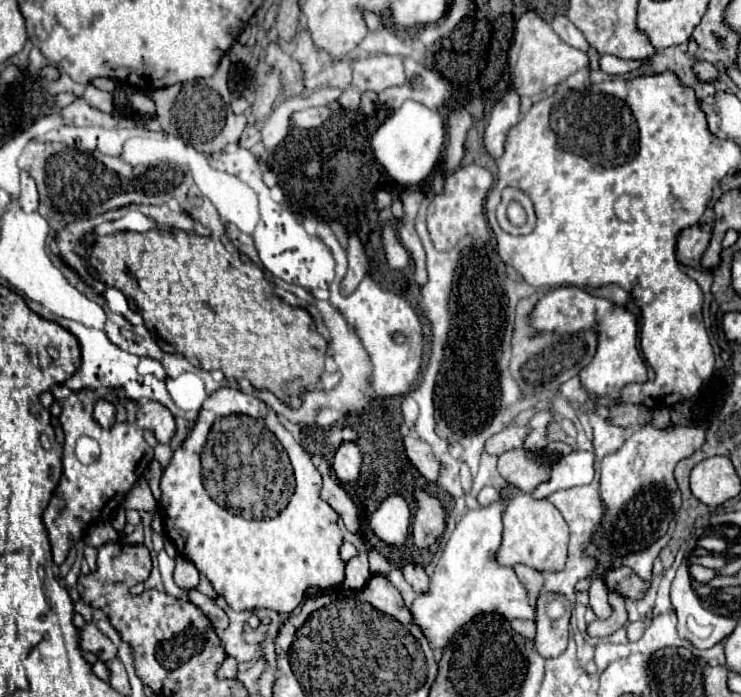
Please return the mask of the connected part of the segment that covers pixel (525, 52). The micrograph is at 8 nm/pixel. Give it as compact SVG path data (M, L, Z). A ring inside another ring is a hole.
M526 12L515 22L514 36L508 52L508 68L511 81L514 82L514 88L520 96L534 96L554 86L556 82L564 82L572 72L584 68L586 60L588 58L582 50L576 50L568 46L564 40L560 40L552 26L544 22L538 14Z

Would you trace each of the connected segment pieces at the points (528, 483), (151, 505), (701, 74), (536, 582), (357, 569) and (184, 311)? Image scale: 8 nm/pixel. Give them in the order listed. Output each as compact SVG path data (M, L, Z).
M524 448L504 452L498 458L500 476L508 484L520 488L522 492L530 492L540 482L548 480L550 468L552 466L548 462L542 462L542 456L538 456L534 452L528 452Z
M138 480L138 484L130 490L130 494L128 494L126 500L124 500L124 508L126 508L126 510L132 508L132 510L138 510L138 512L144 510L144 512L148 512L148 514L156 514L158 502L154 500L154 496L152 496L146 480Z
M696 62L694 70L698 72L698 78L700 78L700 80L714 80L714 78L718 76L716 68L714 68L712 64L706 64L706 62Z
M518 564L514 566L514 572L518 576L518 580L524 584L524 588L528 590L528 598L530 598L530 604L534 606L536 604L536 598L542 590L542 574L534 568L528 568L524 564Z
M358 554L356 558L348 560L346 564L346 586L352 590L362 590L366 586L364 582L364 570L368 568L368 558L366 554Z
M160 228L142 232L142 234L140 232L120 232L116 236L96 236L94 244L88 246L86 264L88 264L90 270L94 270L94 276L98 280L102 280L106 286L114 286L114 288L124 292L130 308L144 318L144 324L148 326L150 332L160 334L162 340L166 340L168 344L176 346L178 354L182 354L186 358L198 358L198 362L202 364L204 370L220 368L226 374L226 378L236 378L236 380L248 378L254 388L258 388L258 390L260 388L272 390L290 408L300 408L302 394L308 390L308 386L320 382L320 376L324 372L324 360L326 360L326 352L328 352L328 342L316 330L314 318L308 314L308 310L304 310L300 306L290 306L282 298L274 296L274 286L272 286L272 282L266 280L264 272L258 266L256 268L246 268L246 264L240 262L238 252L228 252L224 248L224 244L220 242L220 238L202 238L202 236L196 236L196 234L186 234L182 230L160 230Z

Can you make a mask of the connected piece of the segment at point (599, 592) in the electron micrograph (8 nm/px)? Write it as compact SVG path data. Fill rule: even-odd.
M594 578L588 592L590 592L590 608L594 610L596 618L608 618L612 608L608 604L608 588L606 588L606 584L600 578Z

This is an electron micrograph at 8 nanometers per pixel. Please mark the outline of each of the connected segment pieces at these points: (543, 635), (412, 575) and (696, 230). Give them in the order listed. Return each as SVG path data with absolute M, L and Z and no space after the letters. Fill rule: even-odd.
M536 606L536 648L544 658L554 658L560 656L566 650L568 644L568 616L570 610L560 618L560 620L552 620L544 606Z
M404 562L402 564L402 574L404 574L406 582L412 584L412 588L416 592L426 592L426 588L428 588L428 576L426 576L426 572L424 572L424 568L420 564Z
M694 224L684 228L676 238L676 260L684 266L702 270L702 254L706 252L712 236L712 226Z

